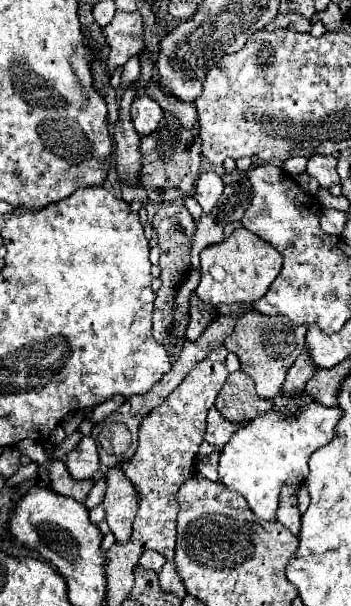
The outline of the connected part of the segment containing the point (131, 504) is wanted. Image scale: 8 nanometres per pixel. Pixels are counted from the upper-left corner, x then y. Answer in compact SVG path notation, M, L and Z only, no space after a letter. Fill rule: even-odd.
M120 465L112 467L106 475L106 497L102 501L102 507L106 511L104 521L108 523L110 531L114 533L114 539L118 545L124 545L130 539L132 531L132 519L136 515L136 489L126 479L126 475L120 471Z

